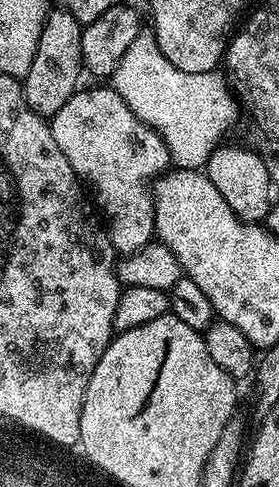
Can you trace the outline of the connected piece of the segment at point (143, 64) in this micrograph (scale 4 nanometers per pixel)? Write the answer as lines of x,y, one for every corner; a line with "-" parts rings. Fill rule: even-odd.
141,29
140,34
134,36
134,44
126,48
126,56
122,56
118,69
118,96
126,100
130,112
134,112
138,120
160,133
179,169
204,168
212,150
225,141
224,133
242,114
237,95
223,73
211,70
195,74
174,68
174,64
162,56
151,29

